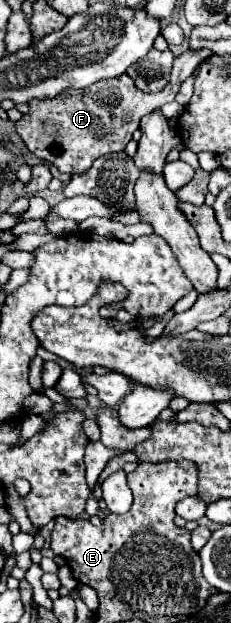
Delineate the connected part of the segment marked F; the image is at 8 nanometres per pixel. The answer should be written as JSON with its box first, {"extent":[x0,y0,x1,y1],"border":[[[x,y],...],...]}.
{"extent":[16,49,212,175],"border":[[[208,49],[184,51],[174,60],[168,85],[156,95],[138,91],[134,81],[124,73],[112,81],[98,81],[96,87],[84,89],[84,93],[68,89],[68,93],[60,93],[60,97],[52,97],[52,101],[32,101],[28,113],[16,121],[16,133],[36,157],[52,163],[58,171],[70,175],[84,173],[94,159],[124,151],[132,133],[138,129],[140,119],[152,113],[152,109],[160,109],[174,101],[181,84],[192,75],[194,67],[210,55],[212,51]]]}

